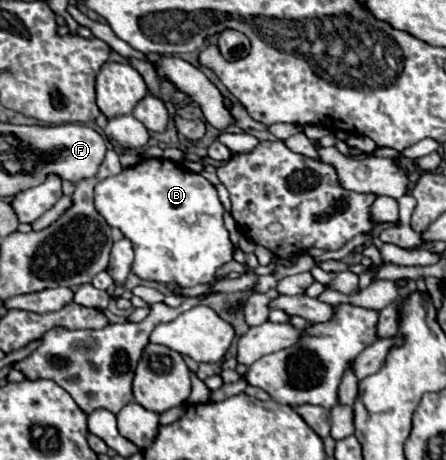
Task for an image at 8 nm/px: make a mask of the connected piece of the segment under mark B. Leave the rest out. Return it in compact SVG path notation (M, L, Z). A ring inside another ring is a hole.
M148 158L148 160L144 160L144 162L140 162L140 164L132 166L132 168L122 170L118 176L110 176L110 178L98 182L96 188L94 188L94 204L96 204L96 210L106 218L106 222L108 222L110 226L118 226L118 228L122 230L122 234L132 242L134 254L136 254L134 264L132 264L132 272L134 272L136 276L140 276L142 280L154 280L154 282L162 282L162 284L174 282L174 284L178 284L178 286L182 286L182 288L192 288L196 282L214 282L218 268L222 268L226 262L234 260L234 244L230 242L230 234L228 234L228 230L226 230L226 226L224 226L224 220L222 220L224 208L222 208L222 202L220 202L220 198L218 198L216 188L214 188L206 178L202 178L200 174L186 172L186 170L184 170L180 164L176 164L176 162L158 160L158 158Z

